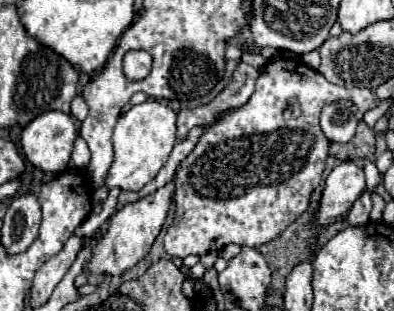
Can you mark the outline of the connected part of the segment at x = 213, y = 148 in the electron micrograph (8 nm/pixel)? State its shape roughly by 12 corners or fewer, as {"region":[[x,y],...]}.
{"region":[[271,59],[175,171],[171,257],[259,247],[309,205],[319,113],[369,89]]}

